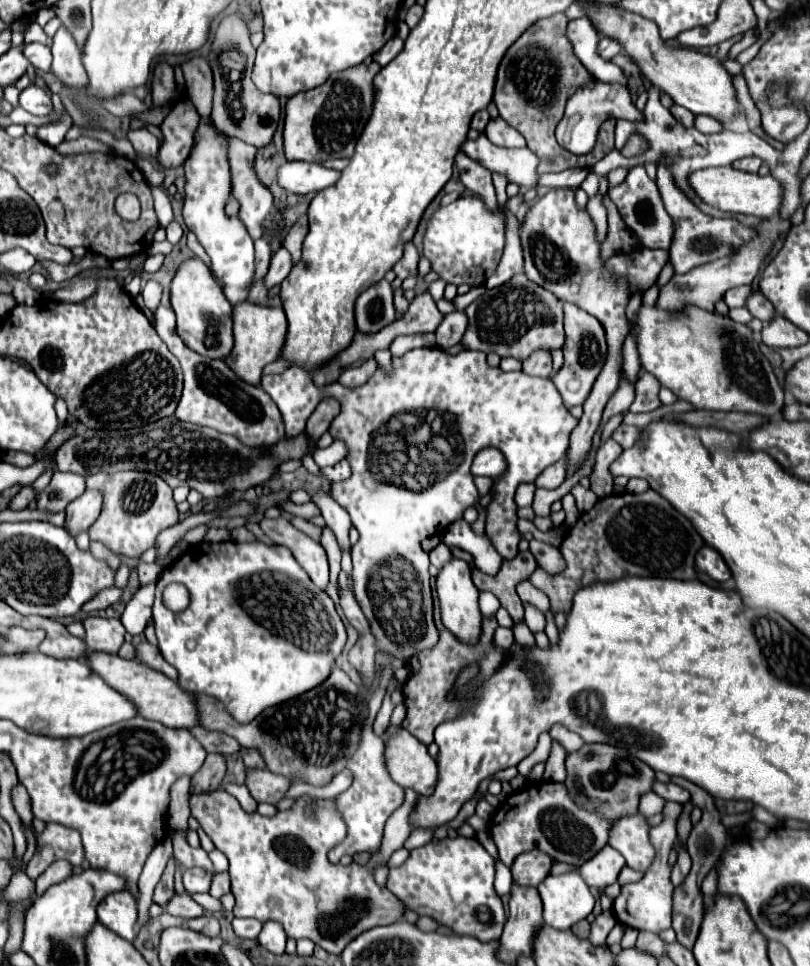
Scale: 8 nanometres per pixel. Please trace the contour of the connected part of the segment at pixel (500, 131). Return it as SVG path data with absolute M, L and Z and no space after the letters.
M500 116L489 121L485 134L492 143L501 147L521 148L526 146L524 137Z

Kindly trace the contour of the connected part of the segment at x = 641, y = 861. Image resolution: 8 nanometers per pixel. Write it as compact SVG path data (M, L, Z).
M628 815L616 821L616 827L612 829L612 839L608 841L610 847L622 853L626 859L626 865L646 873L652 865L656 851L650 843L650 823L644 815Z

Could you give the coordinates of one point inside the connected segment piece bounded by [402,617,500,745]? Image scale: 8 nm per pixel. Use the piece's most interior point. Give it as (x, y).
(425, 692)

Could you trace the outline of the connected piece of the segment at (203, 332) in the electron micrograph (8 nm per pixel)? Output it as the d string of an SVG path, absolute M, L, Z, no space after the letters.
M188 259L176 271L172 281L170 293L172 309L178 319L178 335L182 341L194 349L196 353L210 357L210 359L226 359L234 349L234 335L232 335L232 305L222 293L222 287L210 273L208 265L200 259Z

